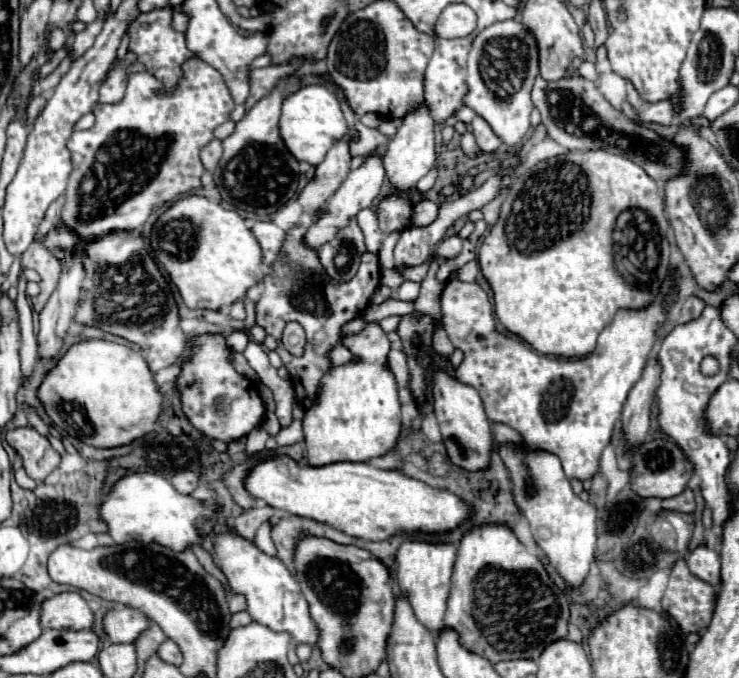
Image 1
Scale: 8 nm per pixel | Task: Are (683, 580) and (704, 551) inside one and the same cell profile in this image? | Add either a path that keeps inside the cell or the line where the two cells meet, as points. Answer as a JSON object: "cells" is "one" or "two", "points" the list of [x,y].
{"cells":"two","points":[[685,558],[690,572],[696,578],[718,588]]}

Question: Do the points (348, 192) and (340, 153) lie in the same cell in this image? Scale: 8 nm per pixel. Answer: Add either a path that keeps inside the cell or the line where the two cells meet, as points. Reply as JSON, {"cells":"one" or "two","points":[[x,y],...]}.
{"cells":"two","points":[[322,212],[324,212],[324,207],[328,200],[336,193],[342,182],[346,180],[351,169]]}

